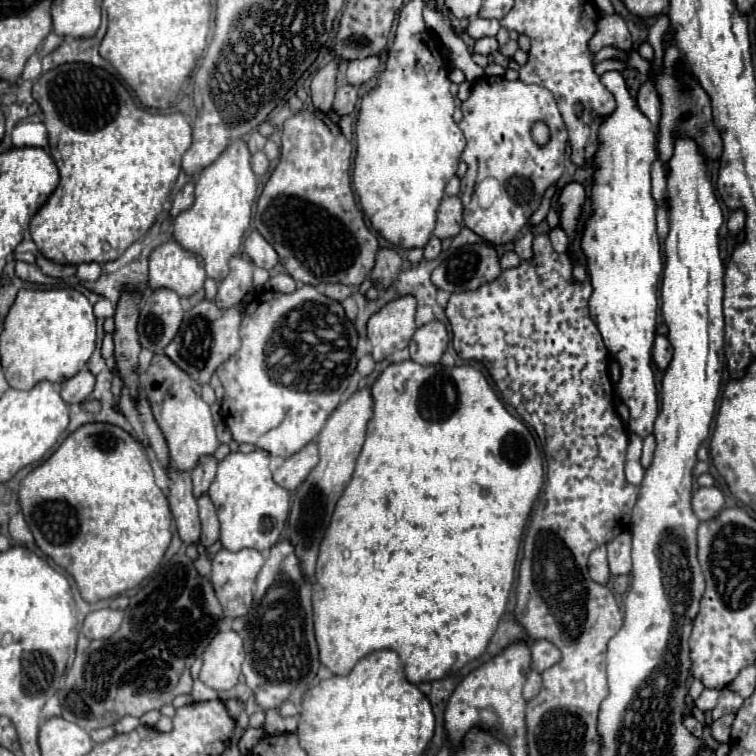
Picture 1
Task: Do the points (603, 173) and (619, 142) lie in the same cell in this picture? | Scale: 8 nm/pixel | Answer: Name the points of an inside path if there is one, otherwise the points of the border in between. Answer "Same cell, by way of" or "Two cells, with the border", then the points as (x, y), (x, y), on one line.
Same cell, by way of (606, 173), (606, 154)

